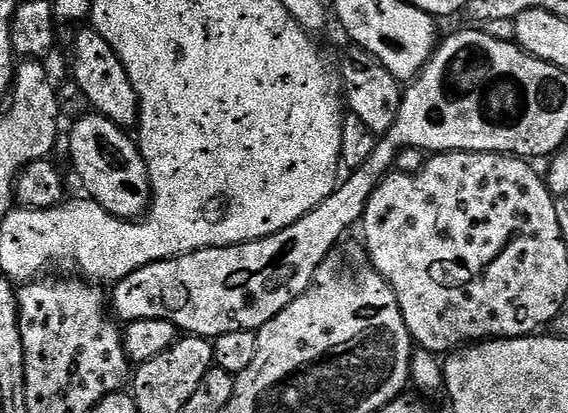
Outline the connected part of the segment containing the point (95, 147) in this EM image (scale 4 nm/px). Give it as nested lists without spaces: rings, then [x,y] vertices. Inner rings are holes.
[[[97,114],[82,116],[70,128],[70,160],[87,197],[108,214],[121,220],[137,220],[146,215],[151,202],[150,175],[137,143],[108,118]]]

